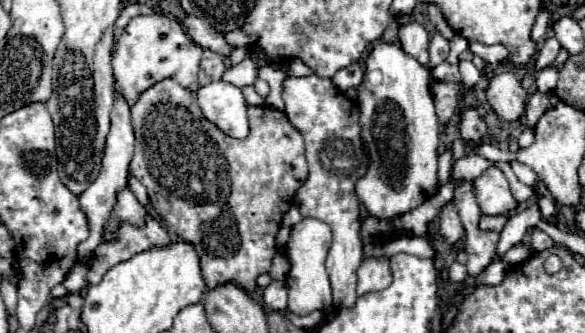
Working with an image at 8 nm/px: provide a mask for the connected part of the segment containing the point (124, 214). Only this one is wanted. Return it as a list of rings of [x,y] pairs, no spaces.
[[[124,188],[120,194],[118,194],[118,204],[112,212],[112,218],[108,222],[108,226],[104,228],[104,238],[110,240],[112,238],[112,232],[116,230],[116,226],[126,220],[130,224],[142,224],[144,222],[144,216],[146,216],[146,208],[136,200],[136,196]]]

